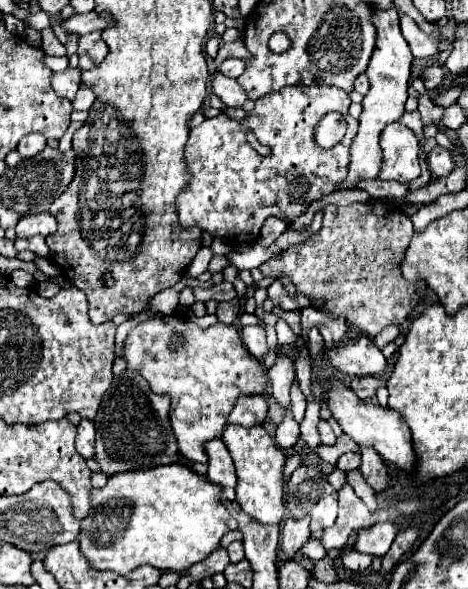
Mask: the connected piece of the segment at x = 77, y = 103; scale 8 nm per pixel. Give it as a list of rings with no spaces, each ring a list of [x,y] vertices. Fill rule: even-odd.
[[[81,86],[77,92],[77,98],[73,100],[73,110],[89,110],[93,102],[95,102],[95,94],[89,88]]]

